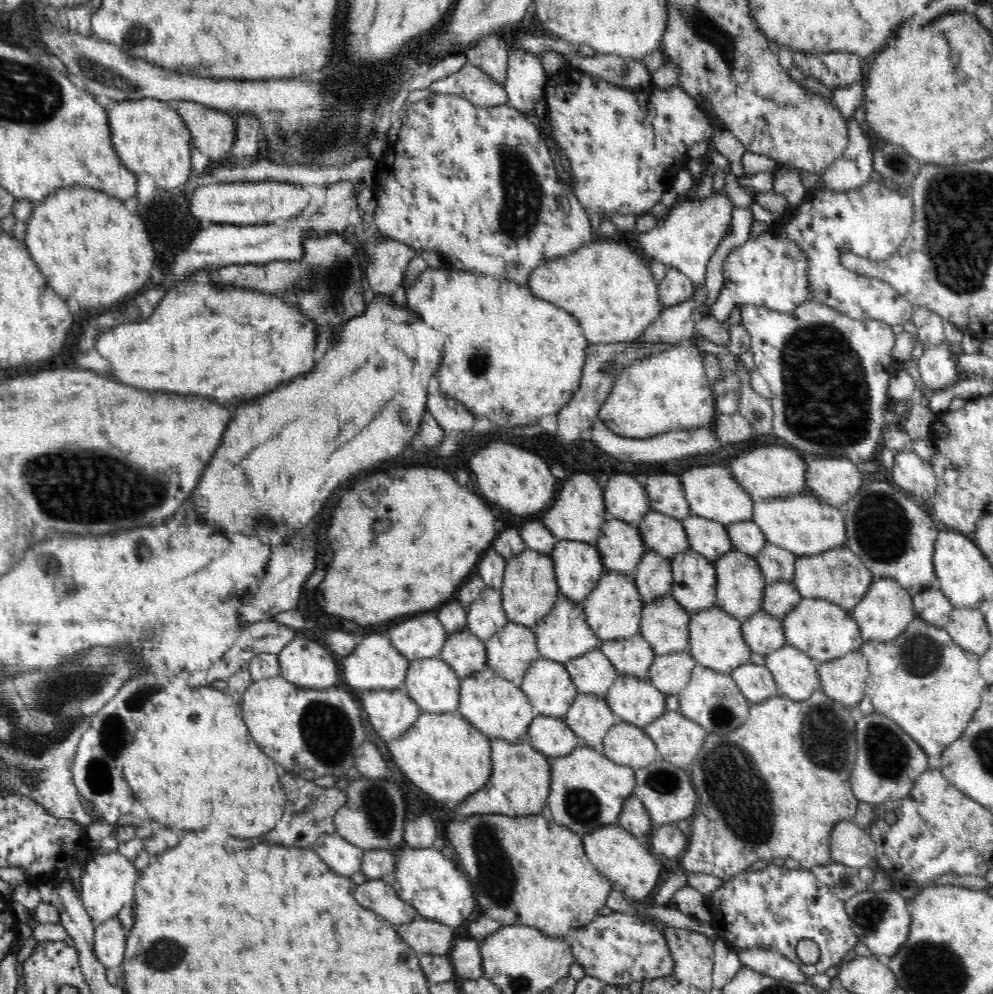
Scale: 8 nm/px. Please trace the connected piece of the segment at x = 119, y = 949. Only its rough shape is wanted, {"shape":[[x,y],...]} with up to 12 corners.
{"shape":[[118,916],[95,928],[93,951],[120,968],[126,935]]}

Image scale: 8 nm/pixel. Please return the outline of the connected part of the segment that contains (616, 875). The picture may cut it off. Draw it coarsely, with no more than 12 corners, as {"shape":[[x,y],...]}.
{"shape":[[621,826],[583,837],[594,867],[629,901],[656,888],[665,863]]}

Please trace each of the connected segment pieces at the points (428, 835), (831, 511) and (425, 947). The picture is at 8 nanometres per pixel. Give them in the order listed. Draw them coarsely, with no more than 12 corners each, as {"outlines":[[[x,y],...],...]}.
{"outlines":[[[430,814],[408,820],[404,845],[430,848],[442,834]],[[807,488],[754,501],[768,543],[800,557],[841,547],[843,508]],[[418,918],[395,926],[416,954],[447,955],[453,927]]]}

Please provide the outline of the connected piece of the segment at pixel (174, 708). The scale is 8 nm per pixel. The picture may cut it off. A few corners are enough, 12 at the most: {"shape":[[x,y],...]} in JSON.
{"shape":[[218,666],[172,672],[122,772],[158,824],[254,838],[278,764]]}

